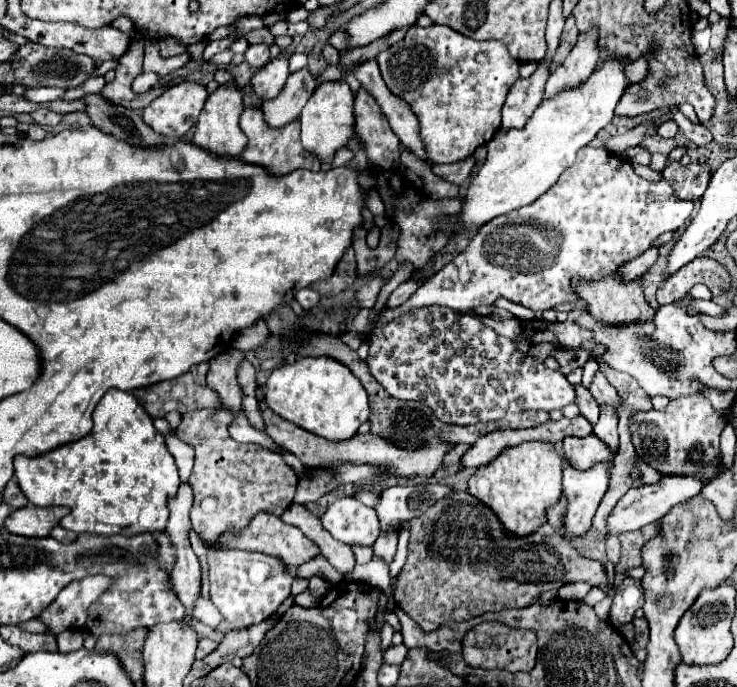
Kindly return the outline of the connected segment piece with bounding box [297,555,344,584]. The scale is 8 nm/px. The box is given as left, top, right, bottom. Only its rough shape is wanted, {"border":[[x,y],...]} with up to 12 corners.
{"border":[[323,555],[300,565],[297,576],[319,576],[331,584],[344,577]]}

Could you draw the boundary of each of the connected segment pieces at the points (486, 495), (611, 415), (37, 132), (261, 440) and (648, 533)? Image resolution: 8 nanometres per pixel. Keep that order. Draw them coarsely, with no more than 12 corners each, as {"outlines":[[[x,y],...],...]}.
{"outlines":[[[520,443],[468,481],[510,535],[532,535],[562,495],[562,457]],[[600,407],[594,435],[618,449],[618,413]],[[18,123],[16,129],[32,141],[42,141],[48,133],[40,125]],[[243,410],[234,413],[229,434],[239,443],[279,447],[249,423]],[[658,521],[634,533],[622,533],[622,559],[614,585],[624,571],[640,567],[640,547],[658,533]]]}

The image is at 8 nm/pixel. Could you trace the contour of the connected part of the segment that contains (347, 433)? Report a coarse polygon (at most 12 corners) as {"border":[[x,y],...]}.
{"border":[[332,357],[274,369],[266,403],[330,441],[370,417],[368,395]]}

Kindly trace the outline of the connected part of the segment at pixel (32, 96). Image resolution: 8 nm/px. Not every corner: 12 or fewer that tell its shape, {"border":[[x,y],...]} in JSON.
{"border":[[28,89],[26,99],[48,103],[62,99],[64,89]]}

